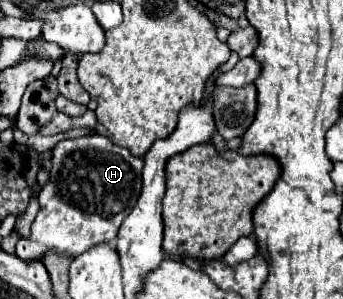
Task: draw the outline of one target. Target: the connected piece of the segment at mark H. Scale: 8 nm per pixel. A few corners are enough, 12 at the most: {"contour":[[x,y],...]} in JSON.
{"contour":[[60,141],[20,259],[114,241],[144,159]]}

